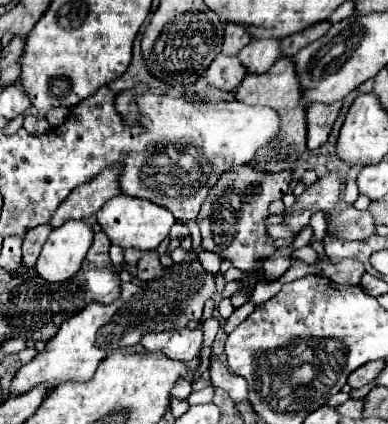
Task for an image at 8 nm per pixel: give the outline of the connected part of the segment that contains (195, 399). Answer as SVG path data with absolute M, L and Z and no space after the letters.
M209 385L206 388L197 392L192 391L187 401L190 406L209 403L212 401L214 391L215 387L213 385Z

